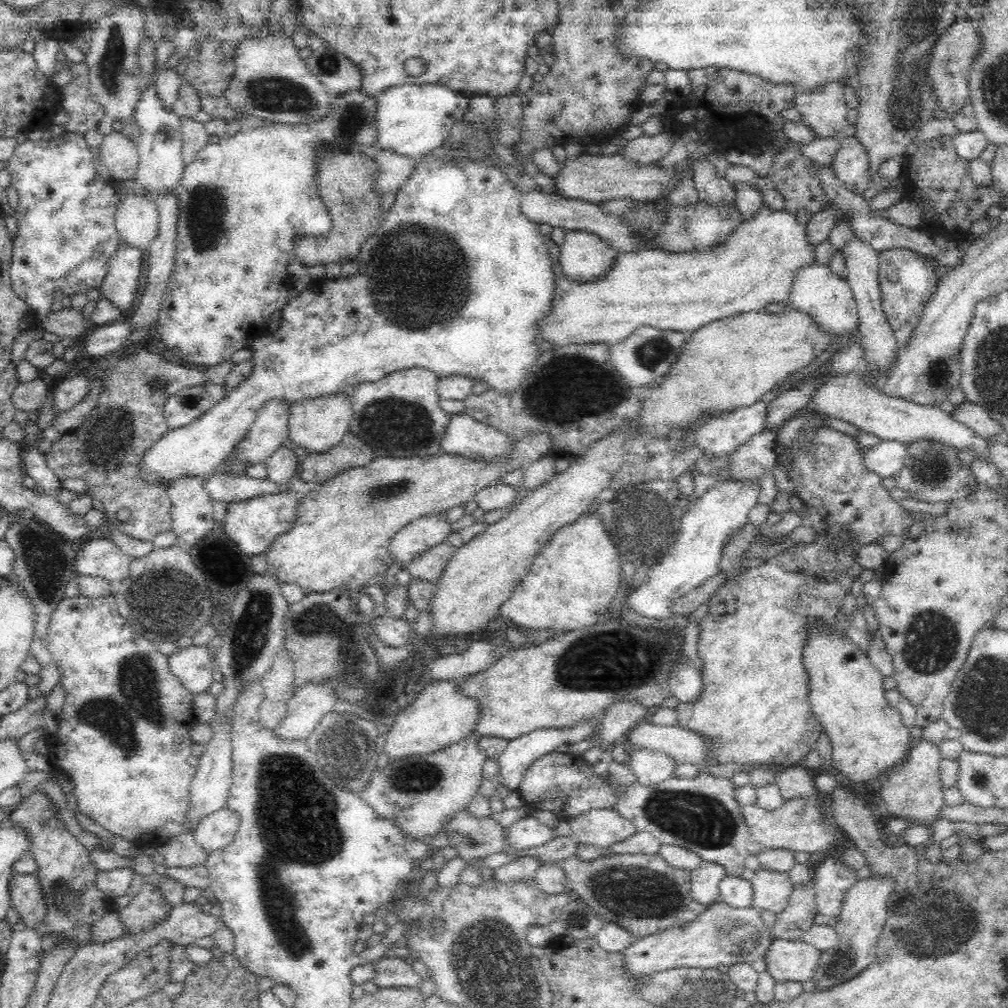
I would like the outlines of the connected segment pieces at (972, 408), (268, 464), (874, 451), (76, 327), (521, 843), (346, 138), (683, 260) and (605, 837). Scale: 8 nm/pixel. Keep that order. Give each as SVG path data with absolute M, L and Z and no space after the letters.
M964 400L960 406L955 406L954 412L949 414L956 422L967 426L972 432L986 438L990 435L1000 435L1001 426L992 420L987 412L978 404Z
M287 443L276 447L276 450L263 462L266 478L278 486L286 486L294 477L298 466L298 458L293 447Z
M886 439L878 440L870 448L864 447L861 454L866 470L876 473L882 479L895 475L909 459L904 444Z
M60 308L41 319L47 332L56 334L62 341L72 341L85 330L85 319L74 308Z
M532 812L507 828L508 844L506 850L524 850L533 846L546 844L554 838L556 829L540 822L537 814Z
M354 87L346 92L336 93L329 98L329 107L321 117L314 117L301 123L286 123L286 121L253 122L246 125L236 134L228 134L223 137L210 139L209 143L197 152L196 158L190 164L185 165L182 180L178 183L175 192L178 199L177 233L174 239L174 268L170 283L164 290L160 308L158 330L159 342L164 344L175 358L181 358L194 366L203 368L212 367L222 362L228 362L232 355L240 349L248 349L255 340L254 332L267 323L273 313L282 311L286 303L286 295L293 288L292 278L288 274L288 266L294 261L293 253L297 248L300 236L326 236L332 228L332 219L326 203L322 201L318 193L318 164L320 154L324 150L329 152L343 152L350 154L360 150L362 146L375 147L378 142L378 121L376 121L378 103L376 97L366 93L362 87Z
M763 204L749 219L748 217L742 219L740 224L730 233L728 240L725 240L721 245L718 245L718 247L707 249L706 251L686 253L668 253L653 249L644 249L630 253L619 252L613 270L610 271L604 279L594 283L577 283L570 281L564 277L562 265L558 262L552 266L552 270L554 270L554 282L556 282L554 306L550 308L549 314L539 324L541 338L542 341L556 344L556 347L569 344L593 343L594 341L602 341L610 346L628 338L628 336L631 336L641 327L651 327L657 330L668 330L676 333L692 332L692 330L696 330L696 328L700 328L700 326L704 326L704 324L710 324L710 322L714 322L714 320L732 318L737 315L744 315L748 312L758 313L764 311L768 304L786 304L788 302L795 276L799 271L807 267L812 267L816 263L815 252L815 246L812 245L812 241L808 239L806 225L802 225L798 222L798 218L796 218L794 213L786 211L786 208L771 209L768 205Z
M596 808L586 814L574 816L574 820L569 822L578 837L578 844L598 847L607 847L614 842L626 840L636 832L634 824L613 808Z

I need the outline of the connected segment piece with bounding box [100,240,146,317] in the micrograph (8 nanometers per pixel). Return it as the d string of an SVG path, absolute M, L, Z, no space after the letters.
M120 240L118 250L107 267L107 274L100 288L100 298L113 302L125 317L136 300L138 283L143 277L141 265L146 252L133 248L126 241Z

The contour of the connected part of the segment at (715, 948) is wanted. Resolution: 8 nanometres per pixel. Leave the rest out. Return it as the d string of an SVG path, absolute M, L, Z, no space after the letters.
M712 903L692 920L634 939L624 950L628 973L636 979L662 969L680 967L716 968L720 964L730 966L740 961L754 962L763 957L770 946L770 927L762 921L761 913L750 908L734 908L726 903Z

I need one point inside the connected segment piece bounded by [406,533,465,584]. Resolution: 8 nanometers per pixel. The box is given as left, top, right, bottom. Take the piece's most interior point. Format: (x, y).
(429, 567)

